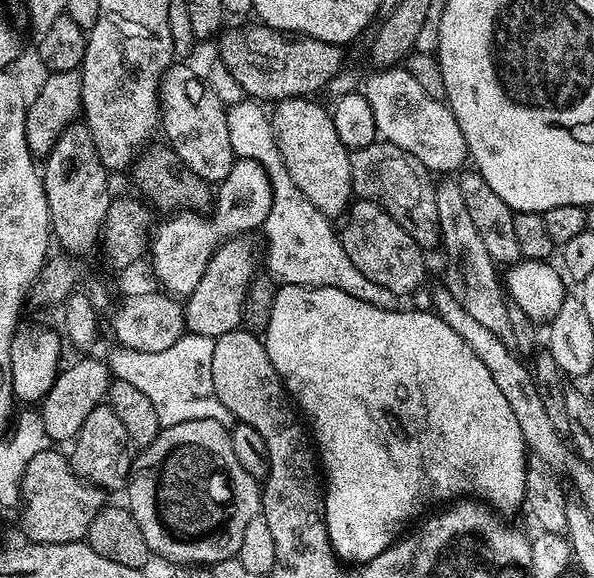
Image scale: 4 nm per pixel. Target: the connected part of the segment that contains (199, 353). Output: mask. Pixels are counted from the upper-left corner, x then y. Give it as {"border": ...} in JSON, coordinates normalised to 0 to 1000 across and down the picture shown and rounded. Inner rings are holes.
{"border":[[[313,576],[291,599],[271,609],[244,609],[194,599],[180,618],[187,647],[236,673],[258,697],[273,739],[305,734],[315,727],[362,727],[387,742],[394,723],[359,671],[357,633],[362,587]]]}

